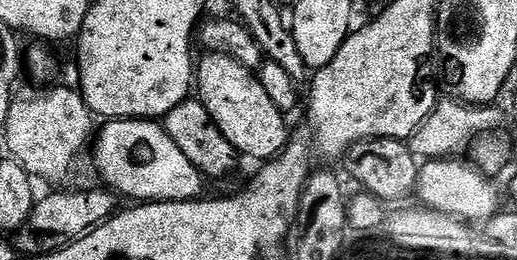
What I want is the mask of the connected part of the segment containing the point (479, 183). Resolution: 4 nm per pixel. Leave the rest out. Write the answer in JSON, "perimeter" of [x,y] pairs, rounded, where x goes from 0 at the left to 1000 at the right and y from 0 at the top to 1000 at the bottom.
{"perimeter":[[[859,608],[853,615],[828,615],[812,642],[810,704],[807,712],[807,754],[812,754],[816,796],[830,800],[847,823],[857,819],[880,831],[897,854],[940,854],[952,846],[967,812],[965,738],[956,723],[952,696],[936,665],[909,627],[897,623],[888,608]]]}

